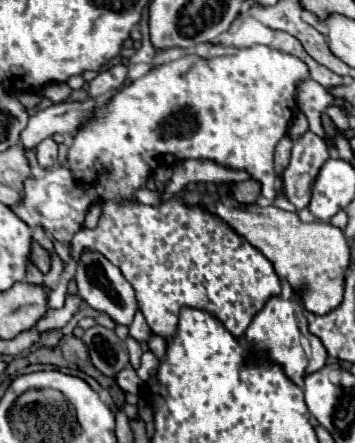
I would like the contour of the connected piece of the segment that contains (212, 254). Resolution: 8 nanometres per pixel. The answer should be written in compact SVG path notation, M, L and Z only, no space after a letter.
M181 192L175 200L163 202L159 206L105 202L99 224L91 230L81 228L71 240L71 258L75 262L79 262L85 250L99 252L123 272L127 282L135 288L139 308L149 328L165 342L171 342L175 338L179 312L185 306L213 314L235 338L241 338L247 326L251 324L253 316L261 312L263 304L271 296L281 294L281 282L273 270L273 264L245 238L237 236L227 224L223 224L219 218L199 208L201 202L203 202L201 192Z

